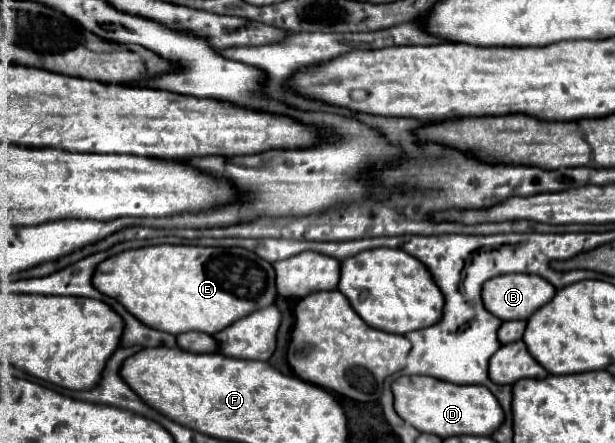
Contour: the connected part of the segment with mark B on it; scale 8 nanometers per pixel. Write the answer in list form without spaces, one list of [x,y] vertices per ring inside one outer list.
[[[505,274],[483,286],[485,308],[501,320],[527,320],[555,296],[553,284],[533,274]]]

